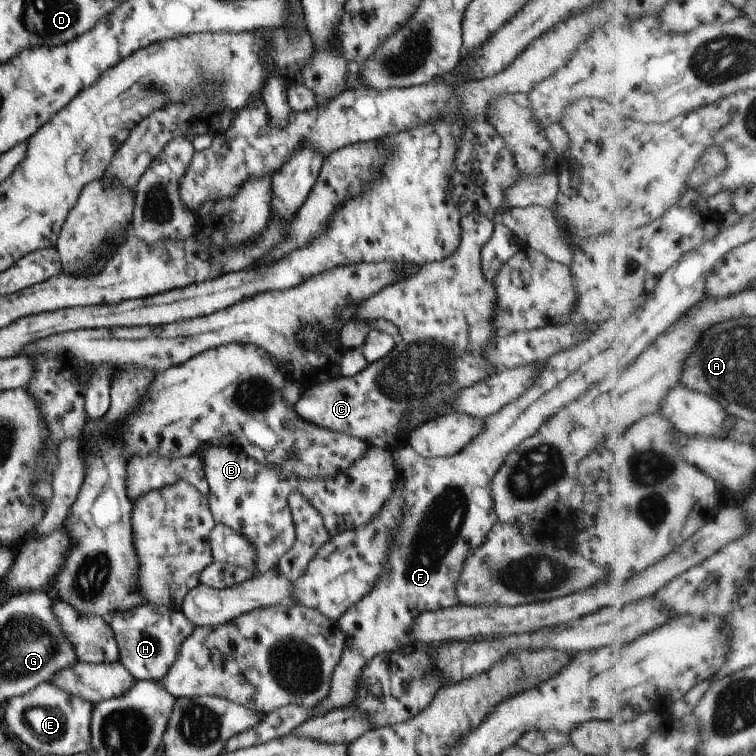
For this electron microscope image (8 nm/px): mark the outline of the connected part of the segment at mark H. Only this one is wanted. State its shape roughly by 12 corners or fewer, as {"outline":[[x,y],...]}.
{"outline":[[145,603],[107,622],[135,681],[160,681],[195,628]]}

